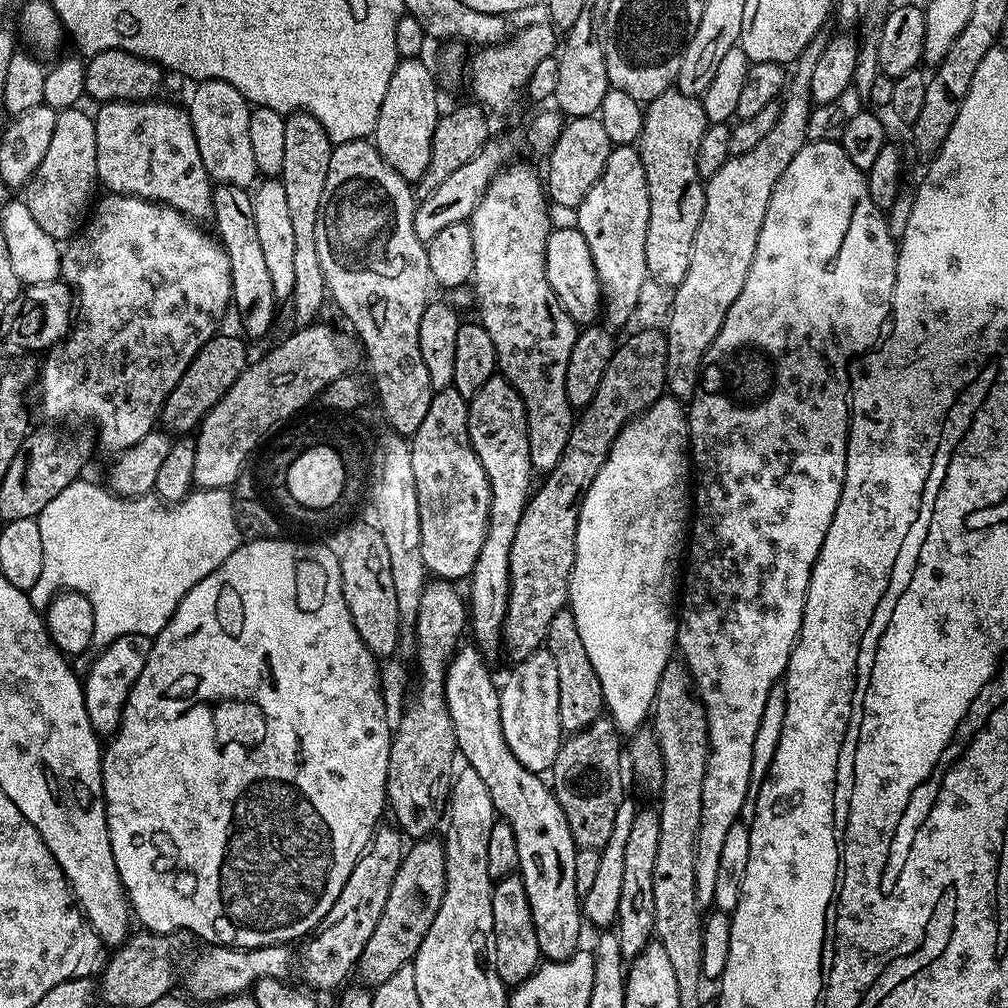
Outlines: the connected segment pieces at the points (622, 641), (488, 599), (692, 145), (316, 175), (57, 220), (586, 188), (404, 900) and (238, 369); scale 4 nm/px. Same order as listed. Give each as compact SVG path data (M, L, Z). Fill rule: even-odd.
M663 395L614 438L598 478L590 482L578 514L576 561L568 583L567 607L574 614L574 622L578 622L578 635L598 674L598 682L602 682L604 703L620 734L633 734L645 727L650 706L655 702L657 680L662 678L666 658L674 652L678 604L674 596L672 600L672 591L677 591L677 577L682 572L675 560L682 556L680 520L687 521L689 516L688 417L682 414L681 401Z
M497 374L489 378L486 386L471 397L468 405L468 433L486 470L490 482L490 514L486 538L482 550L478 550L478 562L467 581L467 599L470 601L470 634L477 648L485 657L502 648L502 629L504 611L508 605L508 567L510 566L510 546L514 543L514 530L518 530L518 518L528 504L528 498L534 488L534 473L530 462L530 442L526 430L526 410L514 386L503 376Z
M675 90L663 92L658 98L647 101L643 109L644 121L638 139L638 151L642 158L642 170L646 170L646 186L650 194L650 222L646 230L646 266L648 280L660 288L675 290L690 270L690 254L694 250L694 234L704 213L704 185L698 174L698 142L708 129L704 105L695 96L687 96Z
M293 112L285 122L286 152L279 179L286 186L286 203L294 226L294 294L290 301L292 320L296 328L304 328L317 319L326 302L326 285L318 258L316 223L323 204L327 171L334 147L322 122L309 112Z
M66 108L57 115L50 150L46 150L46 158L42 158L32 181L26 185L26 203L30 214L34 214L34 222L58 242L67 241L80 231L97 195L96 122L82 109Z
M573 116L565 123L560 136L547 153L548 176L546 172L546 195L551 203L579 208L590 194L590 186L602 178L606 158L610 158L614 145L606 136L605 127L596 116Z
M420 838L416 844L405 851L402 862L398 866L398 874L394 874L394 886L390 886L390 898L386 898L386 910L382 910L382 918L378 918L378 926L374 926L374 934L370 934L370 942L360 955L358 976L365 985L375 986L386 982L390 974L402 970L402 966L416 959L416 951L422 946L422 938L430 930L438 910L442 906L442 898L446 890L446 858L444 857L444 840L438 838Z
M211 336L202 346L202 350L198 350L190 366L186 366L186 374L182 374L178 386L170 390L170 394L164 399L164 408L160 411L159 423L169 433L191 433L208 411L226 394L226 390L230 390L230 386L238 382L238 378L250 363L250 355L248 356L247 350L244 349L245 341L237 336Z

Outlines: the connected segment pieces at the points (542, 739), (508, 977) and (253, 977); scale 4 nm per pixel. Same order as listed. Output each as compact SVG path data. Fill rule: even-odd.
M541 646L537 652L532 652L515 665L516 668L508 676L508 681L502 684L500 688L500 705L502 706L502 734L506 734L506 746L510 746L510 754L514 754L514 758L518 758L518 762L522 762L522 766L526 766L526 770L531 772L547 773L552 767L554 758L558 758L558 750L562 743L562 733L560 731L560 719L558 718L558 669L554 663L554 654L548 652L547 647Z
M513 874L495 881L492 889L494 906L494 967L500 980L506 986L521 984L541 963L538 950L538 934L534 934L534 918L530 918L530 902L526 898L524 883L519 874Z
M215 945L206 948L188 972L186 982L196 996L215 1002L228 996L237 996L249 991L261 977L287 979L294 968L294 954L287 945L238 949Z

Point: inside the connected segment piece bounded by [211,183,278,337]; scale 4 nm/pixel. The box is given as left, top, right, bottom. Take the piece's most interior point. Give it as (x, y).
(253, 297)

